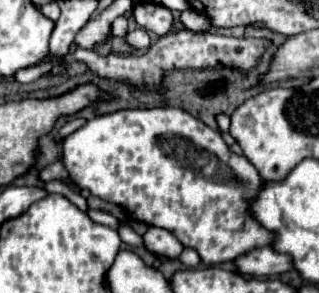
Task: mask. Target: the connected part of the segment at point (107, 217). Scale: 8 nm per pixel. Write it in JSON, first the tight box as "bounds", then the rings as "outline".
{"bounds":[88,209,118,229],"outline":[[[90,209],[90,211],[88,211],[88,215],[90,215],[90,219],[92,219],[92,221],[96,221],[96,223],[108,225],[108,227],[112,227],[112,229],[116,229],[116,227],[118,227],[116,217],[112,217],[112,215],[110,215],[110,213],[106,213],[106,211],[94,211],[94,209]]]}

